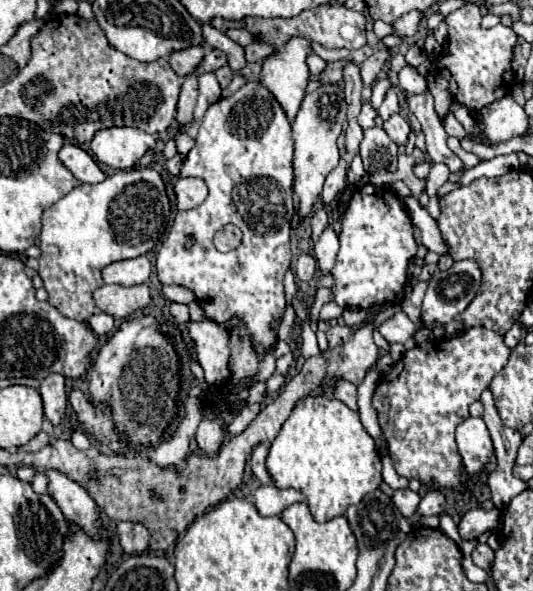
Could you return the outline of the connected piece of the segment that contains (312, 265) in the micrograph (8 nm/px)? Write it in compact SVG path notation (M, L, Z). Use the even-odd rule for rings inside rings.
M302 254L296 262L296 278L302 282L310 282L316 272L316 260L312 254Z

